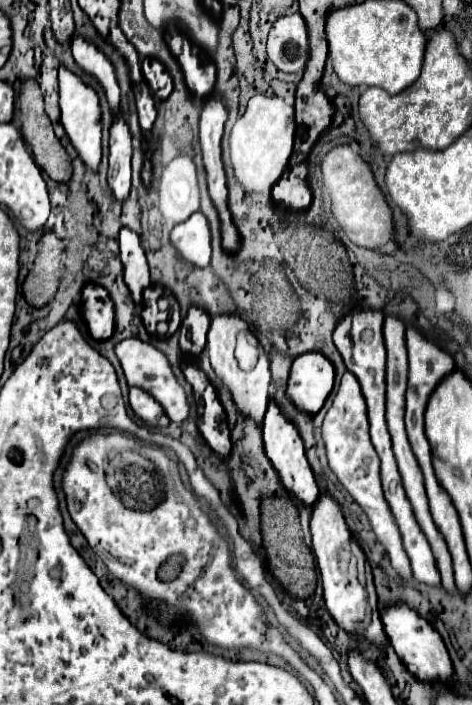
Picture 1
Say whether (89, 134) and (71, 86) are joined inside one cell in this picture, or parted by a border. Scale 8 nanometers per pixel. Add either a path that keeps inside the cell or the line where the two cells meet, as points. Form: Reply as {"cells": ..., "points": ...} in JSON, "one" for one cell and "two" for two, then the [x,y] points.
{"cells":"one","points":[[80,112]]}

